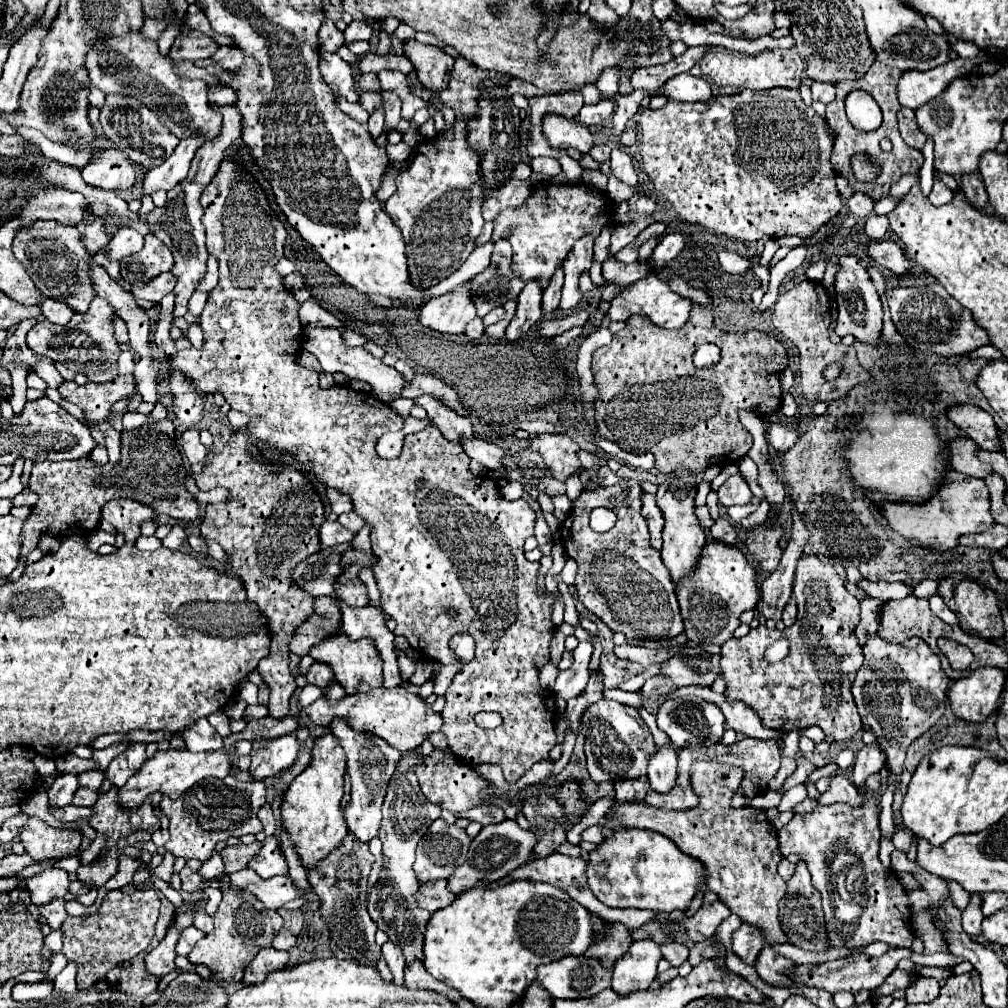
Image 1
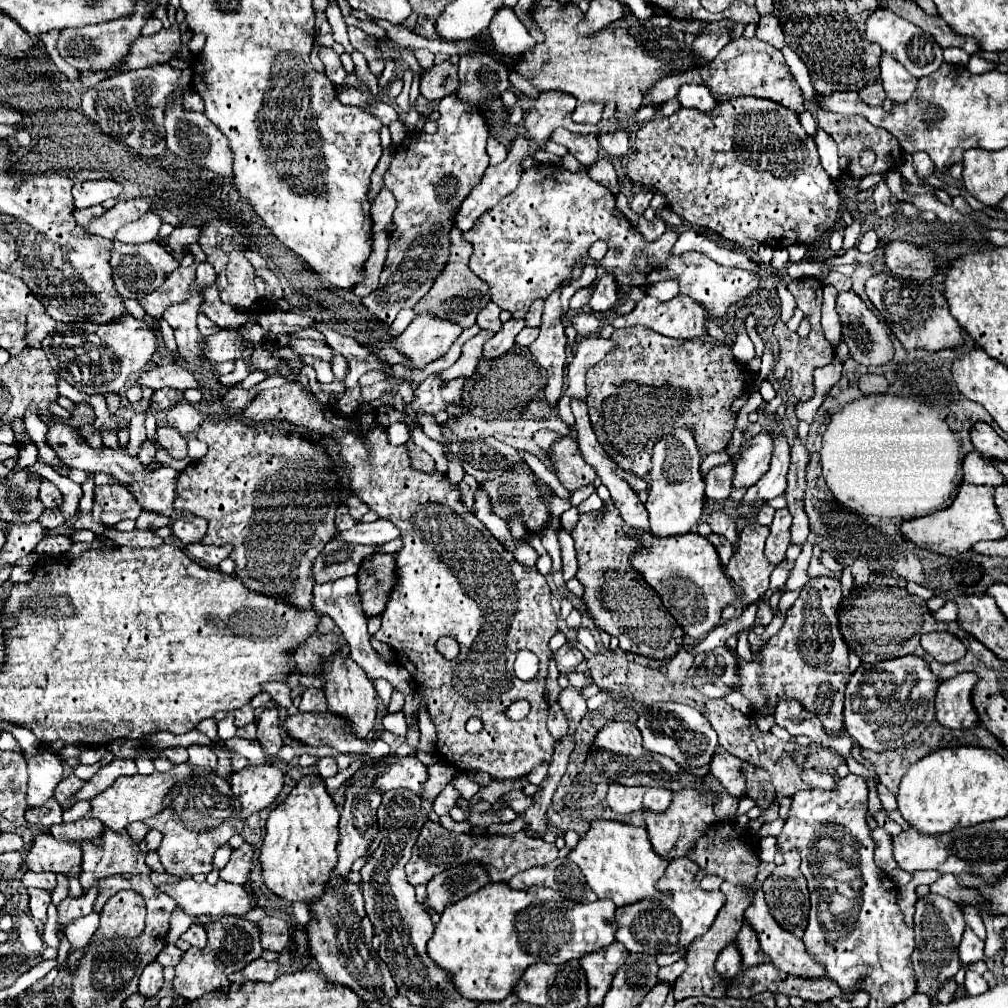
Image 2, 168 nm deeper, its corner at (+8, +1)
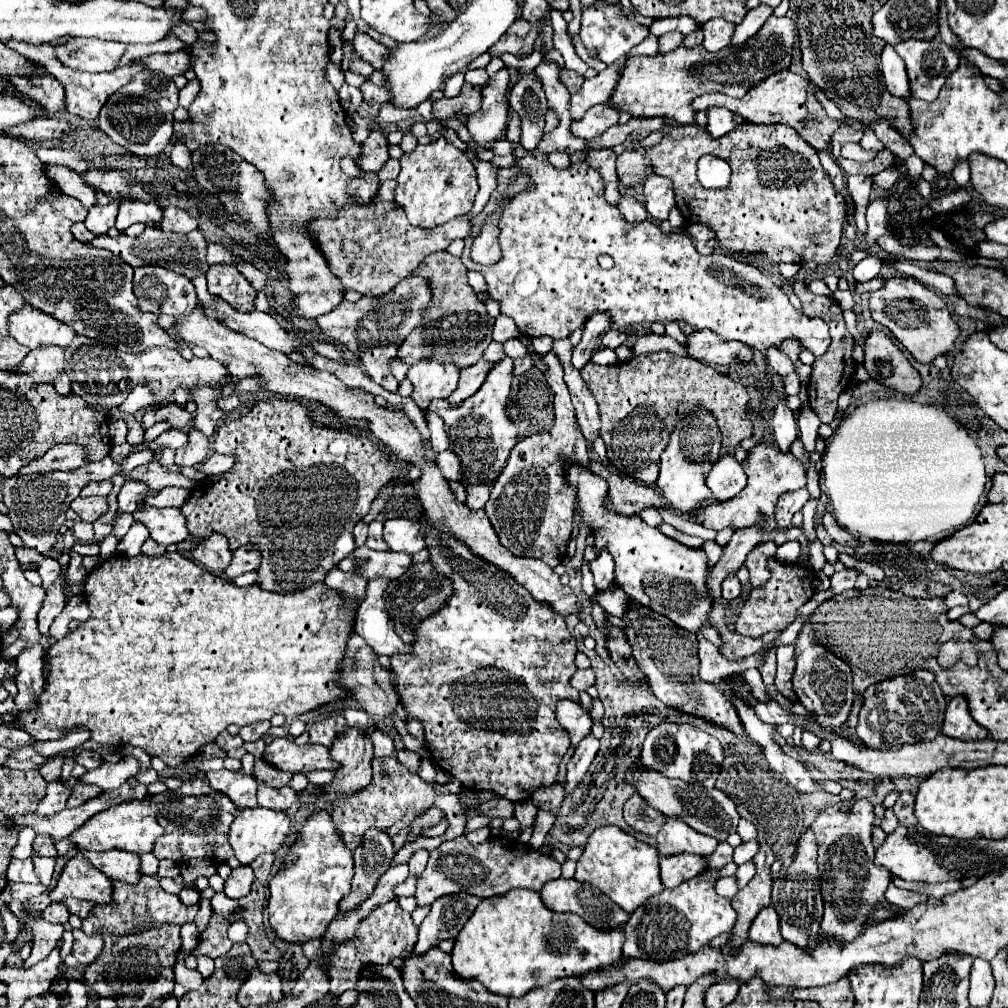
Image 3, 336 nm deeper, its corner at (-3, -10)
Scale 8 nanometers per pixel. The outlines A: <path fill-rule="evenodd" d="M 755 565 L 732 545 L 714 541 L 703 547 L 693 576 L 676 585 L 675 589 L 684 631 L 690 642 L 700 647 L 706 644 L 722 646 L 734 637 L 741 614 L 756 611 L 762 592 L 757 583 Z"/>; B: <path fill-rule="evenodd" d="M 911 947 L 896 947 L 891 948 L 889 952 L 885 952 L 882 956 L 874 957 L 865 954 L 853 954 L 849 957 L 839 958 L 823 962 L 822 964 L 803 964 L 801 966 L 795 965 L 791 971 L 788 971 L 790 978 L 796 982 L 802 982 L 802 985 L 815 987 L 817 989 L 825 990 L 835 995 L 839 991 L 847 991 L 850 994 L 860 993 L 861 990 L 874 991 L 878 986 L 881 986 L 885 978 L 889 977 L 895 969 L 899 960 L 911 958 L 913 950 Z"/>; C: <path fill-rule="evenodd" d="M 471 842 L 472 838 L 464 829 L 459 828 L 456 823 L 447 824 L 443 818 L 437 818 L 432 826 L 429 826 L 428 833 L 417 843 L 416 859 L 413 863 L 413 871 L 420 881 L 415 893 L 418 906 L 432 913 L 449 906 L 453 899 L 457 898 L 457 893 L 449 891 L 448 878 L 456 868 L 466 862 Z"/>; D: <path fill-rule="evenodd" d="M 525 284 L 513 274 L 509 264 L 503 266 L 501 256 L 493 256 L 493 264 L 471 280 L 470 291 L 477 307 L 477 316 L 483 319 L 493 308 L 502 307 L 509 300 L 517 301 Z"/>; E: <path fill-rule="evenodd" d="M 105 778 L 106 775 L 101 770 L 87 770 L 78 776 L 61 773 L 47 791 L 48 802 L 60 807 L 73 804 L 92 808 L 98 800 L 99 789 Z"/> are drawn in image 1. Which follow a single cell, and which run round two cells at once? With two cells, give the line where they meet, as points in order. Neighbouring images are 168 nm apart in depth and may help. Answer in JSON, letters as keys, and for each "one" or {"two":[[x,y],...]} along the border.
{"A":"one","B":"one","C":{"two":[[447,879],[438,878],[420,882]]},"D":"one","E":{"two":[[78,776],[77,787],[70,803]]}}

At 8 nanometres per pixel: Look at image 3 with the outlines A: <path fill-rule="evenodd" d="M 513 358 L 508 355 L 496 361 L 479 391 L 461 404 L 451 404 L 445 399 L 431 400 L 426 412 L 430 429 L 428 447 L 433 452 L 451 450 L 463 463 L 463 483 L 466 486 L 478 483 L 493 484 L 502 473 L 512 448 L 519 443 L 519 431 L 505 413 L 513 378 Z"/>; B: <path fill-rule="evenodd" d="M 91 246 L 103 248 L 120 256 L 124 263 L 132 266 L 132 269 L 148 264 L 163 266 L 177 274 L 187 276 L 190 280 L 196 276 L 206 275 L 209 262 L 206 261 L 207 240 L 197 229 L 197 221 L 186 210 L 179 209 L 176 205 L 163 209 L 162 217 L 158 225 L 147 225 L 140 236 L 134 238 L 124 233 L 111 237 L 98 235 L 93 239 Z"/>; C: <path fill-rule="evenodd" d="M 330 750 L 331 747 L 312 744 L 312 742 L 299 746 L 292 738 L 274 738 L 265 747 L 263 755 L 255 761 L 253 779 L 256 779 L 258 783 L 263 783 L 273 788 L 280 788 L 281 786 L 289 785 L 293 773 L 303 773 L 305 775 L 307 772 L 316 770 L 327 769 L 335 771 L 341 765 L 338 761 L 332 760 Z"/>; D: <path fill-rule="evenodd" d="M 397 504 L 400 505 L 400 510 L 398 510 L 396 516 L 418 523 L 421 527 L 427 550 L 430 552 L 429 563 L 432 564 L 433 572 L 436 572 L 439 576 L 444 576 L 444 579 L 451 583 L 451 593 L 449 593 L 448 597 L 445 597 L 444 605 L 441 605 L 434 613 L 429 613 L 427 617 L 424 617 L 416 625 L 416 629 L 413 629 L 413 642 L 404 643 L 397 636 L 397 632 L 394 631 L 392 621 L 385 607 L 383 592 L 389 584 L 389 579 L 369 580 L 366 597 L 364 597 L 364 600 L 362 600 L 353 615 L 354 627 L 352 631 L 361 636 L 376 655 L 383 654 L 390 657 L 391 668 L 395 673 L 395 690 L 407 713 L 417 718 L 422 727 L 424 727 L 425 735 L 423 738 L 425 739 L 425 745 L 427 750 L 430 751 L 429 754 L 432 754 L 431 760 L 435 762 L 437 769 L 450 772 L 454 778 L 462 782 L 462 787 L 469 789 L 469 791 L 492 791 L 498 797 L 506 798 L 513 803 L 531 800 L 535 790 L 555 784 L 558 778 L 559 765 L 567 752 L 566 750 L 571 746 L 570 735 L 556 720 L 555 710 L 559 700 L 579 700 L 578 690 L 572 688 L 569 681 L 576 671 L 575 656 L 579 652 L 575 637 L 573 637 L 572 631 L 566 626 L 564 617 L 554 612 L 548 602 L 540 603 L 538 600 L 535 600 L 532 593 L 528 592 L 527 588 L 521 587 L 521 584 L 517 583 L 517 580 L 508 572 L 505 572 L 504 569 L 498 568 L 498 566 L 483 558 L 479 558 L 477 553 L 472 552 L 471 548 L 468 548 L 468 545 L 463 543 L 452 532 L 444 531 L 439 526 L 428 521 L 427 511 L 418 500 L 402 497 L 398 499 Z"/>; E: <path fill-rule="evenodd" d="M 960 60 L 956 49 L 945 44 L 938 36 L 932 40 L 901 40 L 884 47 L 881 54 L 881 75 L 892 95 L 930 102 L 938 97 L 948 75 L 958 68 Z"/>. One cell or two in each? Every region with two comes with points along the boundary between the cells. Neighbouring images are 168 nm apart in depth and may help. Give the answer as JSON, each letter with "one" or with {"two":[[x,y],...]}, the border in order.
{"A":{"two":[[428,410],[433,411],[443,421],[445,433],[449,440],[449,448]]},"B":{"two":[[156,226],[164,232],[176,234],[185,234],[196,229]]},"C":{"two":[[262,755],[269,763],[292,773]]},"D":{"two":[[409,643],[409,651],[397,652],[390,657]]},"E":{"two":[[893,45],[893,49],[904,63],[911,97]]}}

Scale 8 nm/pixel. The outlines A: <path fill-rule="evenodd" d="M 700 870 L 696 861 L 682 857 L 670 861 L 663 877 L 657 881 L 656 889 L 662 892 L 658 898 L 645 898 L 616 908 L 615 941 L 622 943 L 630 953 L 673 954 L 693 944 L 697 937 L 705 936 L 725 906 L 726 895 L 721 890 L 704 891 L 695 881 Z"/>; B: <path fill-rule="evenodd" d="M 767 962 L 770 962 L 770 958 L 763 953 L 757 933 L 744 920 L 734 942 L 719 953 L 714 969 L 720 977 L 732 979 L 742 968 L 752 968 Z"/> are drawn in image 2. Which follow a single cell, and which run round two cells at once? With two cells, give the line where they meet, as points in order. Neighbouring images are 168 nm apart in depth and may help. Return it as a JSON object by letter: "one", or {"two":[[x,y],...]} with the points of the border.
{"A":"one","B":{"two":[[735,942],[740,955],[742,967]]}}

